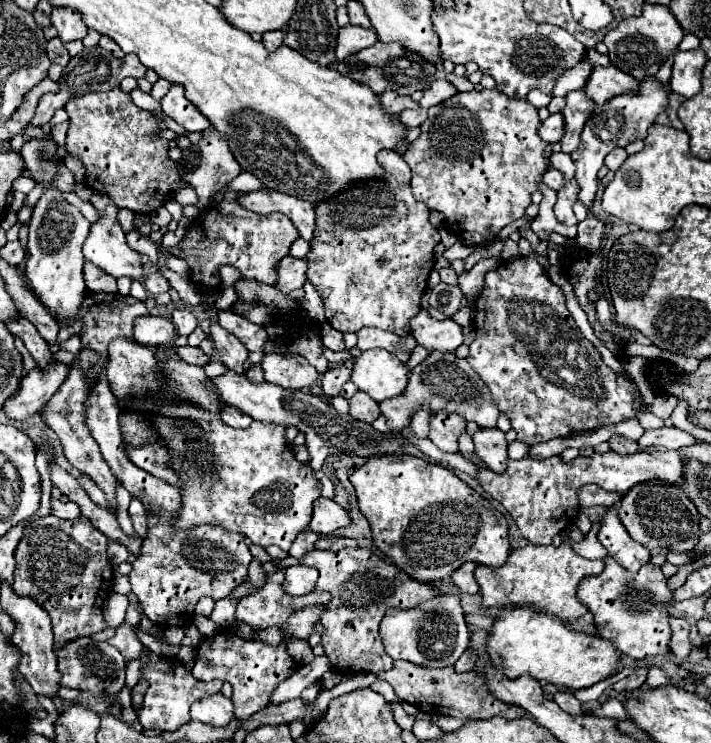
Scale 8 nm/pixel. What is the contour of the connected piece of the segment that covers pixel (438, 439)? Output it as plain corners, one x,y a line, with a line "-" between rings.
439,410
429,416
429,440
443,452
459,452
457,438
465,430
467,420
459,412

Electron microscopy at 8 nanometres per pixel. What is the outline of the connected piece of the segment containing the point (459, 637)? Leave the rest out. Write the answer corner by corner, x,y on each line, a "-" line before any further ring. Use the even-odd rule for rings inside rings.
437,594
435,598
429,598
427,602
417,604
409,610
389,608
379,626
385,652
393,660
409,660
421,666
445,668
453,666
469,648
469,628
461,610
461,600
459,596
451,594

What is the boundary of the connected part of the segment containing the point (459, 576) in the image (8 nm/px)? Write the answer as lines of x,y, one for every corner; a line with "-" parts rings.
467,562
465,566
461,566
459,570
453,572
451,580
453,580
453,584
459,586
461,592
467,592
467,594
477,594
479,592
479,584
473,576
475,568
477,568
477,562

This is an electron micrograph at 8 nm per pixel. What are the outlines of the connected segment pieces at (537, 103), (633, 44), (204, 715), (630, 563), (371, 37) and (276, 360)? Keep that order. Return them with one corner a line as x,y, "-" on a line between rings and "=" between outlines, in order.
533,90
533,92
529,92
529,96
527,96
527,100
529,100
535,108
547,106
547,104
551,102
551,98
553,98
553,94
545,94
545,92
541,92
541,90
=
645,4
641,16
621,20
619,26
609,30
603,38
611,64
617,66
619,70
623,70
625,74
633,76
639,82
649,76
655,76
657,70
667,60
667,56
673,50
677,50
681,40
683,40
681,26
673,18
673,14
669,14
669,8
661,6
661,4
=
221,692
205,696
191,706
191,718
211,726
227,726
227,722
233,718
233,702
=
607,508
599,530
599,542
607,548
609,556
629,572
637,572
645,562
651,560
651,552
629,538
625,526
621,526
621,520
617,518
615,508
=
347,24
339,30
339,38
337,38
337,60
345,60
351,54
357,54
363,48
369,48
377,42
377,34
373,28
361,28
361,26
353,26
=
265,354
263,356
263,374
269,384
277,384
281,388
301,390
305,386
313,386
317,380
317,370
307,362
307,358
299,354

